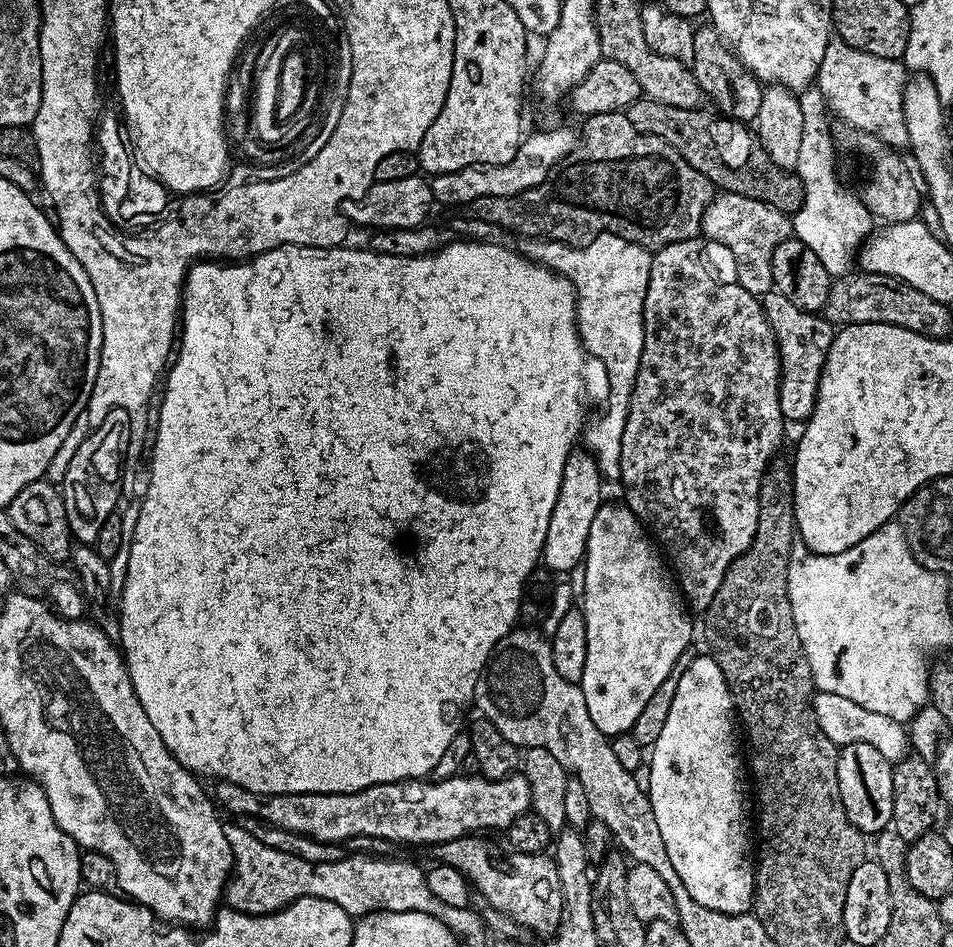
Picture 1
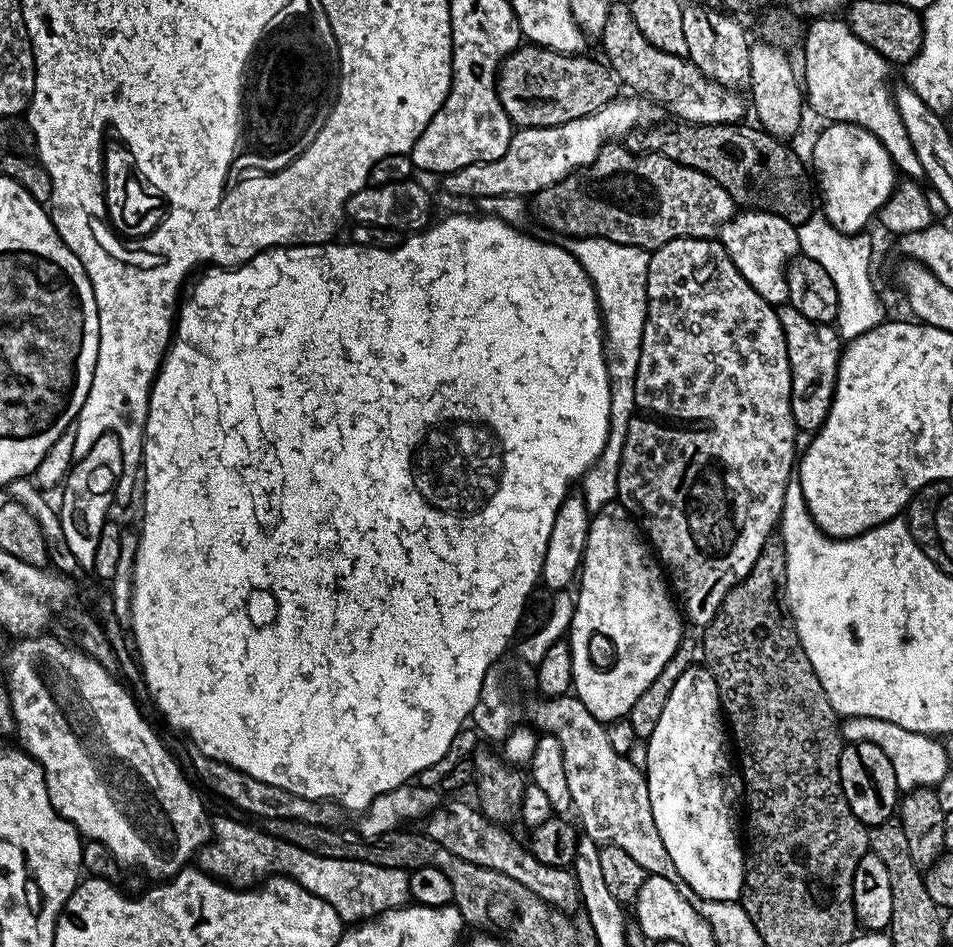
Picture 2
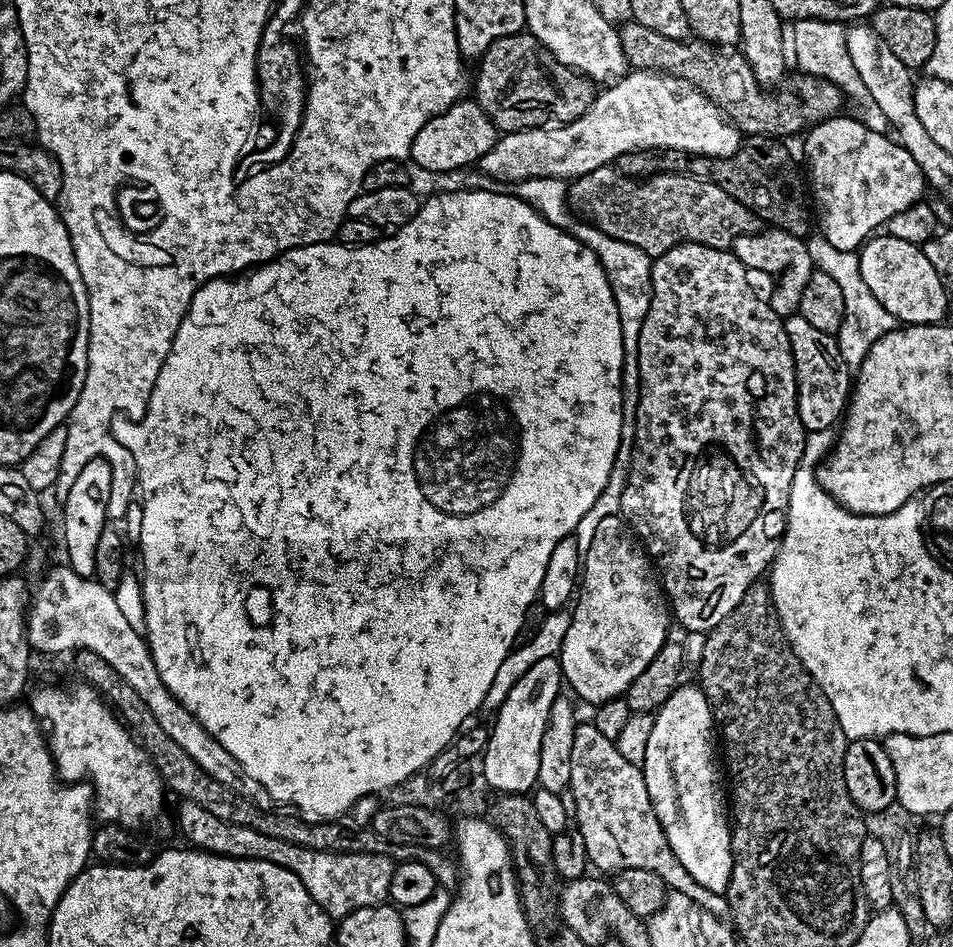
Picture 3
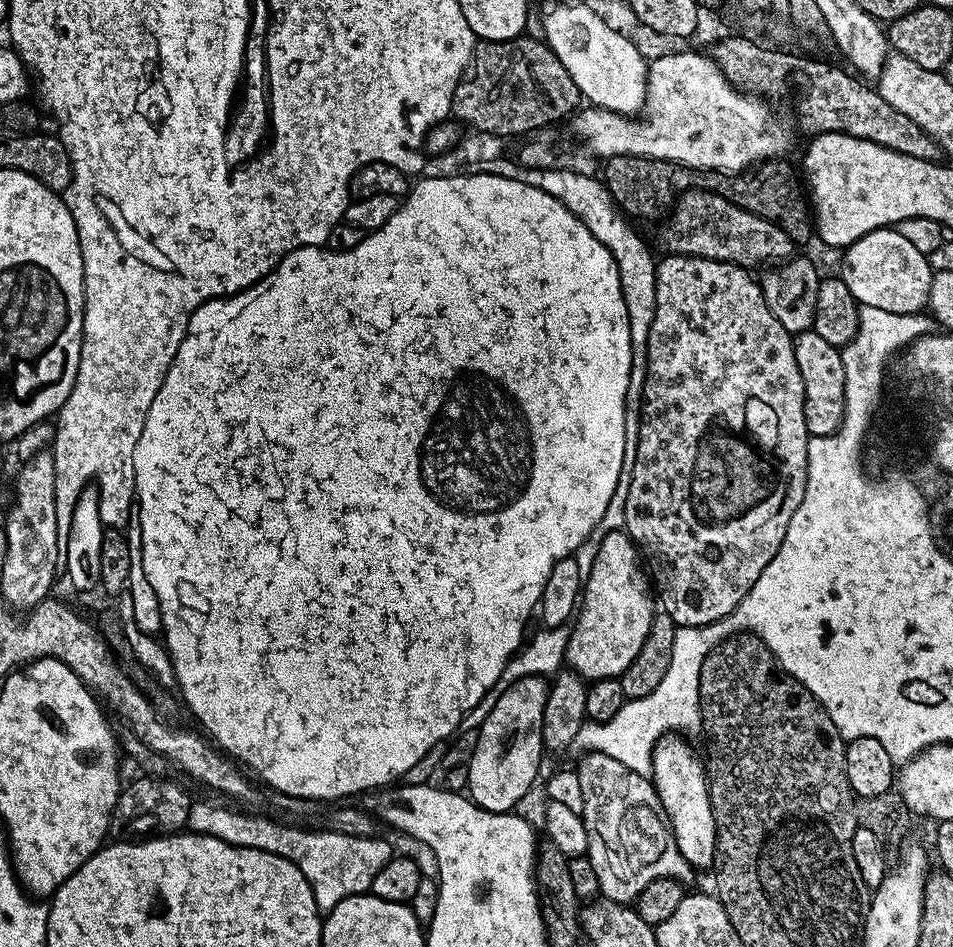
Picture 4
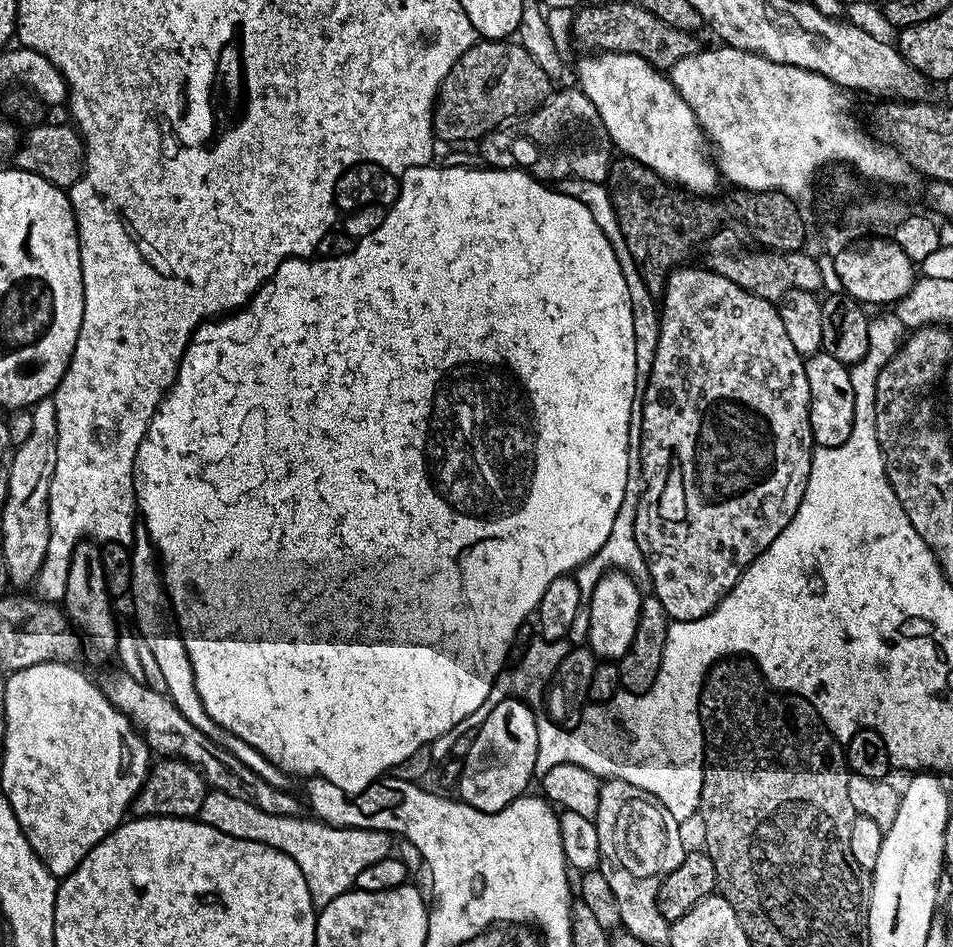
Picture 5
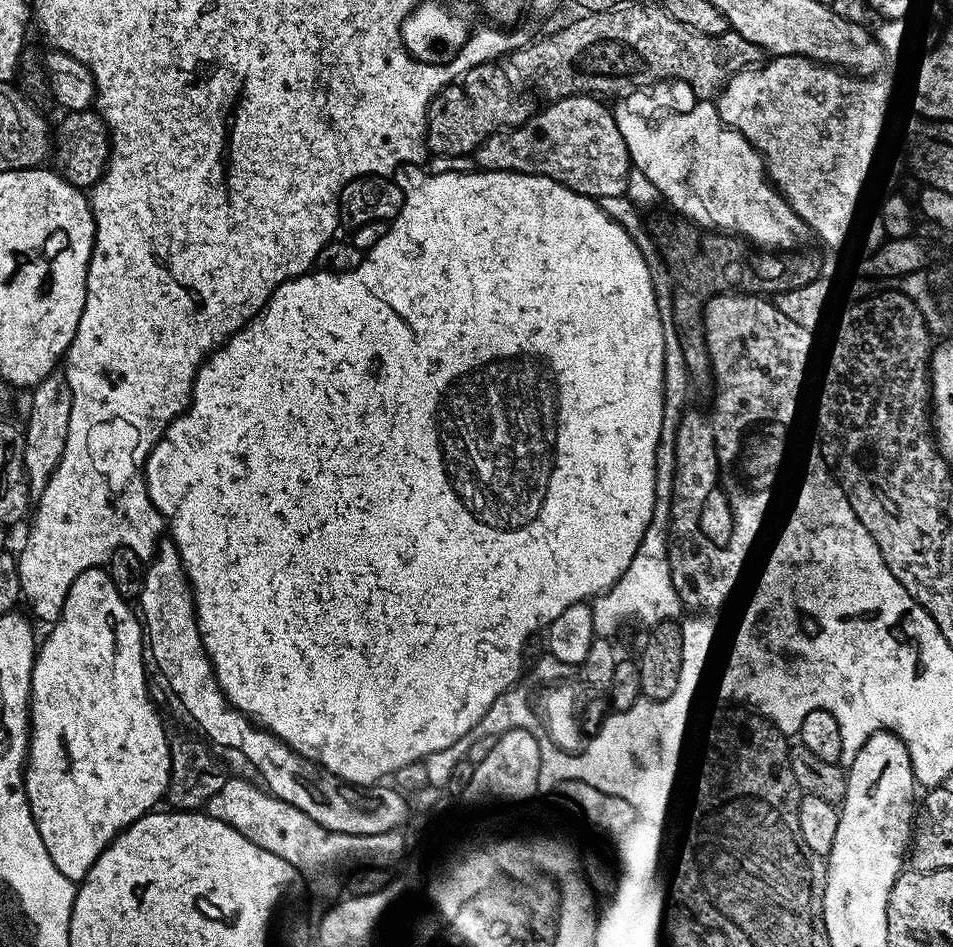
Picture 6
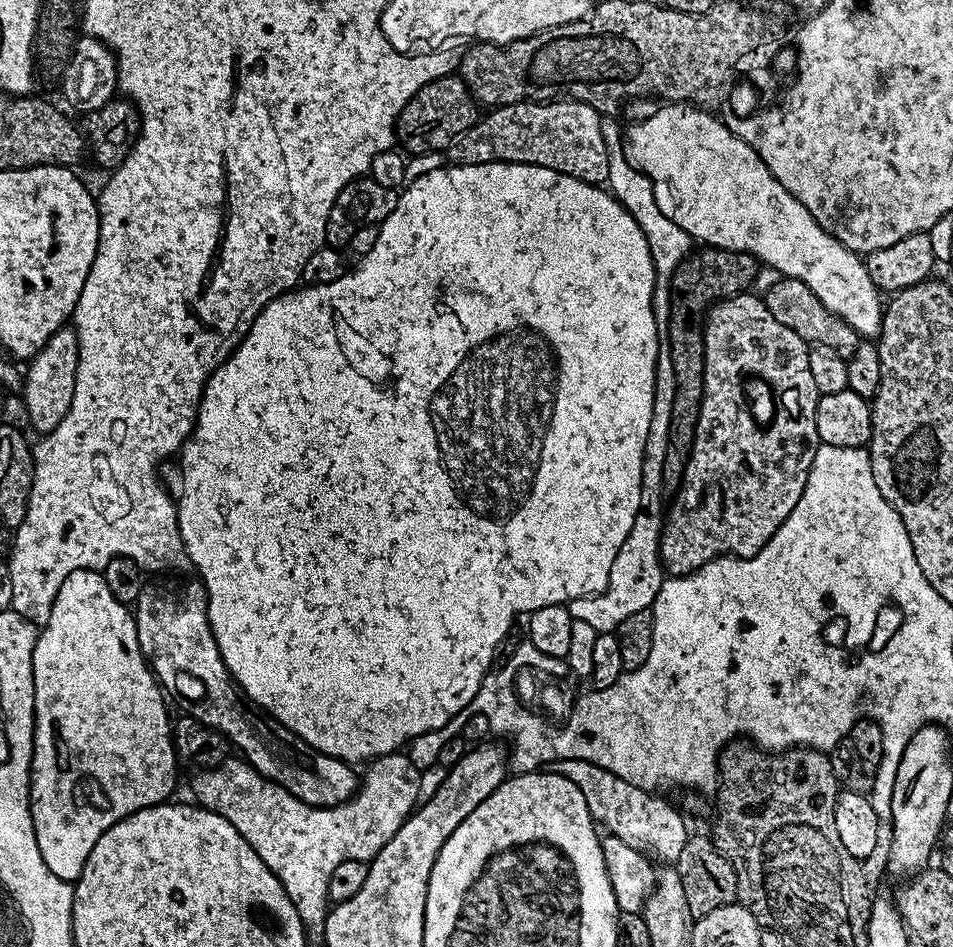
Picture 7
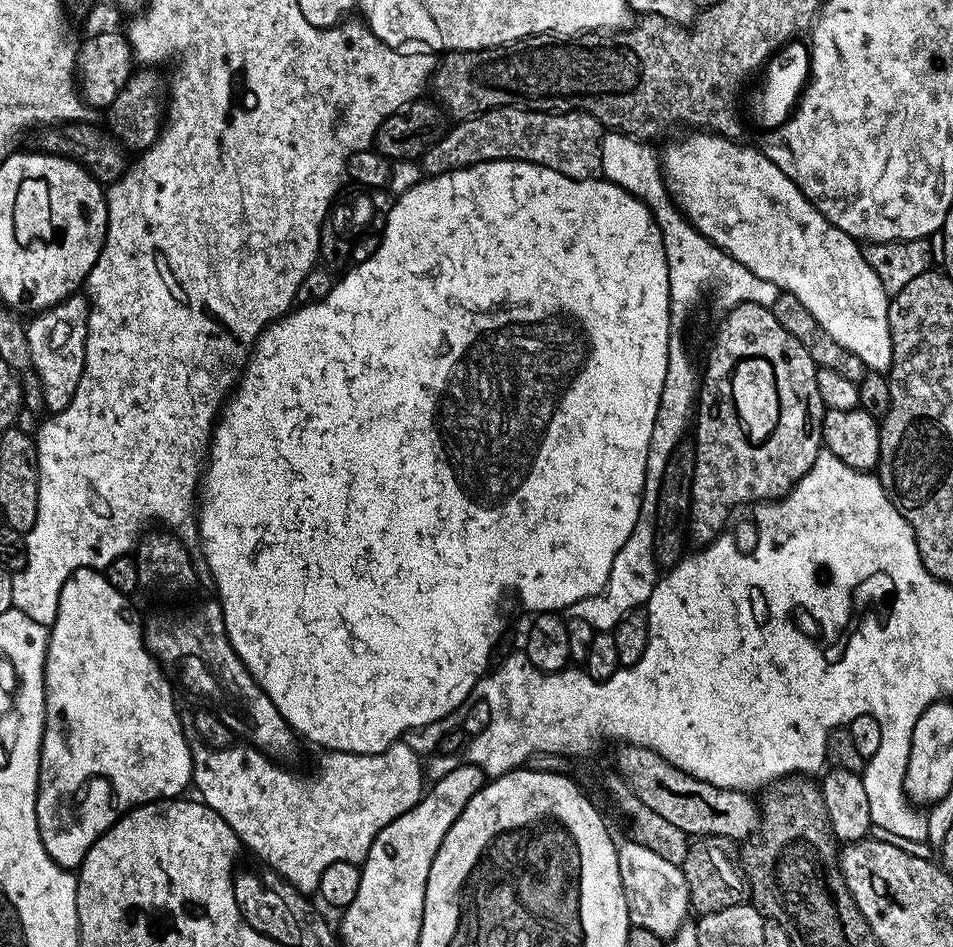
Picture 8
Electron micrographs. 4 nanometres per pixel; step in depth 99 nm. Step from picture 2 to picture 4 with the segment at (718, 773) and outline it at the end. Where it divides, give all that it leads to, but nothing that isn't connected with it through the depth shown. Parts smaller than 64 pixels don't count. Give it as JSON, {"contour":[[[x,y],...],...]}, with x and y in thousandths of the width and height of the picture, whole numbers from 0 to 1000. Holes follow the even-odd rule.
{"contour":[[[702,775],[688,785],[684,792],[682,823],[699,855],[716,906],[720,906],[727,918],[746,918],[751,907],[751,869],[743,837],[741,807],[718,781],[721,780],[717,776]]]}

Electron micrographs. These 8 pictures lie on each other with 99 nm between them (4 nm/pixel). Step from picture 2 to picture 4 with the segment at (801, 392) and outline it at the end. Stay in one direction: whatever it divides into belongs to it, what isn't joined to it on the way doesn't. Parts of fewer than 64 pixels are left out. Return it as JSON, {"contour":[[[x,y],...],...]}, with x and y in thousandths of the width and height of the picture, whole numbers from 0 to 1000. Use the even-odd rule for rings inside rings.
{"contour":[[[851,348],[841,351],[833,359],[833,378],[842,395],[844,436],[849,461],[870,460],[881,452],[888,429],[888,394],[884,392],[881,369]]]}

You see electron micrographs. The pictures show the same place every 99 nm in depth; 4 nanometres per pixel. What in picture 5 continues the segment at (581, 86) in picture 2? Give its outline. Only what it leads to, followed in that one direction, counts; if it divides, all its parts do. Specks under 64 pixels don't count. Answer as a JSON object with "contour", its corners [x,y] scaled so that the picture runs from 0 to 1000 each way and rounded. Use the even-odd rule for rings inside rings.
{"contour":[[[501,41],[499,45],[493,49],[493,53],[489,53],[489,57],[481,61],[481,65],[464,87],[453,119],[456,147],[471,148],[474,154],[482,153],[478,152],[482,148],[503,149],[511,139],[561,118],[567,111],[574,108],[580,96],[581,84],[574,80],[545,44]]]}

